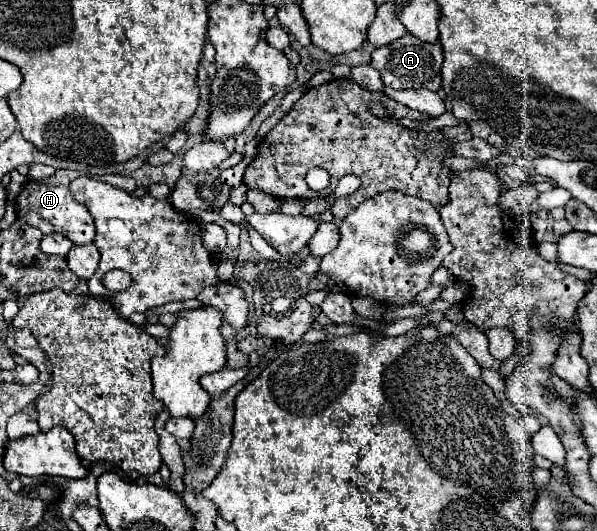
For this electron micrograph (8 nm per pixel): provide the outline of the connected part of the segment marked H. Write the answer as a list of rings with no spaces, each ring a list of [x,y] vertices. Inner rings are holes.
[[[58,170],[54,176],[44,178],[44,180],[28,180],[24,190],[16,198],[16,216],[18,220],[36,226],[42,230],[42,234],[64,234],[68,240],[74,244],[90,244],[94,240],[94,220],[90,212],[86,210],[84,204],[76,202],[70,194],[70,182],[85,173],[79,173],[74,170]]]

